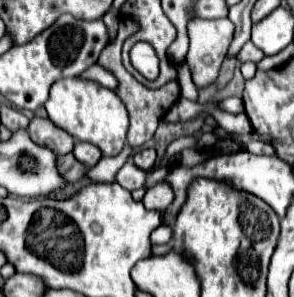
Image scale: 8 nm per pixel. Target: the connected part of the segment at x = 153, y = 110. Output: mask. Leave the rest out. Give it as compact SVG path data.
M121 19L117 39L115 39L113 43L109 43L109 45L101 51L101 57L99 57L99 63L101 63L105 69L109 69L111 73L115 73L115 77L119 79L117 95L119 95L121 101L127 105L127 111L129 111L129 117L131 117L131 127L129 127L129 133L127 133L127 143L129 143L131 147L141 147L141 145L145 145L145 143L153 137L153 133L155 133L155 129L157 129L157 125L159 125L159 121L161 121L161 117L171 109L171 105L173 105L173 103L179 99L179 95L181 95L177 83L167 83L167 85L159 87L159 89L147 89L147 87L143 87L143 85L123 67L123 63L121 63L121 45L123 45L123 39L127 39L129 35L133 35L137 29L139 29L137 23L133 23L131 19Z

